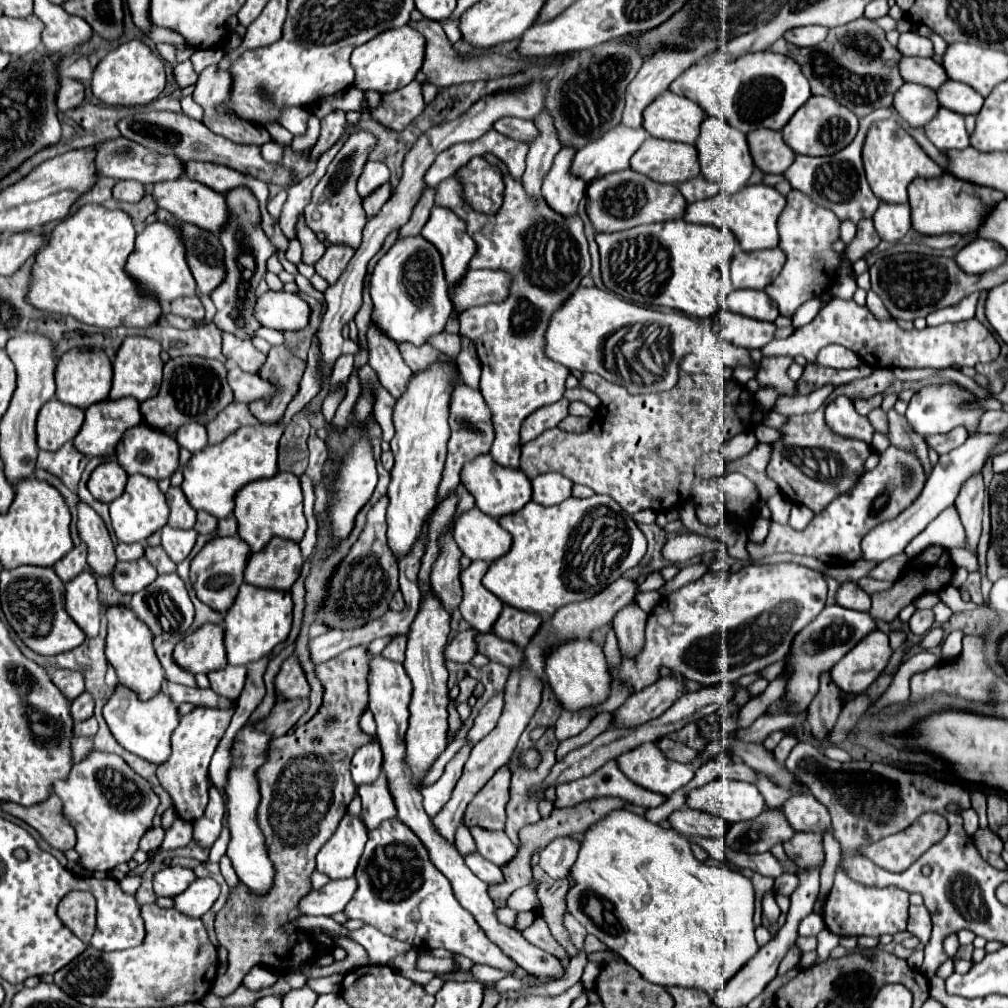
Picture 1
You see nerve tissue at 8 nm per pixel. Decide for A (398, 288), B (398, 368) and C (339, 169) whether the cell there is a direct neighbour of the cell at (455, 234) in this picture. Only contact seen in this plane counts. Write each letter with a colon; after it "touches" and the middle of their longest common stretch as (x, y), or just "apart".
A: touches (441, 260)
B: apart
C: apart

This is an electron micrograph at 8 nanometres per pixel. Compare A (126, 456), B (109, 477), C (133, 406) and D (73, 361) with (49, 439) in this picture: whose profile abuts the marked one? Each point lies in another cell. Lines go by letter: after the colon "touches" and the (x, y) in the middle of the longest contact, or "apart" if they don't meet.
A: apart
B: apart
C: touches (80, 426)
D: touches (69, 404)

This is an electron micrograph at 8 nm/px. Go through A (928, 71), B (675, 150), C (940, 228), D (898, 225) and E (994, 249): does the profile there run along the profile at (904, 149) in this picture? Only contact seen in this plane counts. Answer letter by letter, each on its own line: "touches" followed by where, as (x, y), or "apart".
A: apart
B: apart
C: touches (920, 177)
D: touches (894, 203)
E: apart

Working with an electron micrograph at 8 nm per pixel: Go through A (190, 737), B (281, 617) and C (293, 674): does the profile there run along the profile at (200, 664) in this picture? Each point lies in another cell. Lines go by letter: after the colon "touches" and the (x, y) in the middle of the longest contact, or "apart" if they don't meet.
A: apart
B: touches (224, 644)
C: apart

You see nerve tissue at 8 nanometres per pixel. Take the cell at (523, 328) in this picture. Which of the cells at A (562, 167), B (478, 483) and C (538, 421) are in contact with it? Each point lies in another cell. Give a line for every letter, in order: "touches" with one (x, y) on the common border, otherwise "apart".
A: touches (557, 211)
B: touches (501, 464)
C: touches (530, 414)

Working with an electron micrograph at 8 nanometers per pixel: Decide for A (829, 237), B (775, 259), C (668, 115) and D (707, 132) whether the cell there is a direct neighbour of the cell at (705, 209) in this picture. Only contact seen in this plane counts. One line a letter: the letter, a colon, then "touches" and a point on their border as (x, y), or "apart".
A: touches (777, 219)
B: touches (756, 250)
C: apart
D: touches (734, 192)

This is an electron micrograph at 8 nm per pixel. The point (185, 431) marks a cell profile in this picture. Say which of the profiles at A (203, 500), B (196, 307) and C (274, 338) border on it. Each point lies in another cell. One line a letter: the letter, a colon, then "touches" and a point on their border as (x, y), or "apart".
A: touches (201, 449)
B: apart
C: apart

